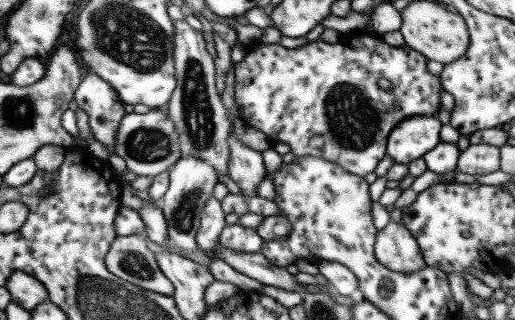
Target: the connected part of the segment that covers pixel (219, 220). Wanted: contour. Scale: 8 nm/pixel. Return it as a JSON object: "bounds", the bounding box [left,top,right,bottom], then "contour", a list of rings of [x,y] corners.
{"bounds":[195,193,227,255],"contour":[[[211,193],[209,201],[205,203],[205,209],[201,211],[201,225],[195,235],[197,249],[211,255],[217,249],[219,235],[225,227],[227,227],[227,223],[225,223],[225,213],[221,209],[221,203],[215,201],[215,197]]]}

